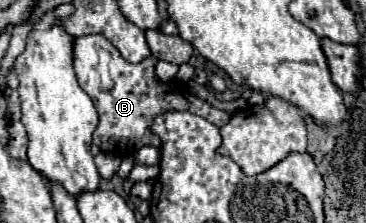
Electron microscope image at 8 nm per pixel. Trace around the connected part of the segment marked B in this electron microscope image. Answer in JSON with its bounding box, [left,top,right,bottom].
[74,34,230,156]

